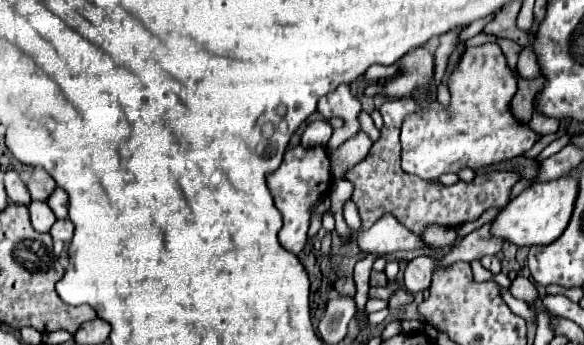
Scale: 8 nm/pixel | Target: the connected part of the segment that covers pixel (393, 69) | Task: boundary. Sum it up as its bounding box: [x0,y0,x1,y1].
[364,63,399,81]

